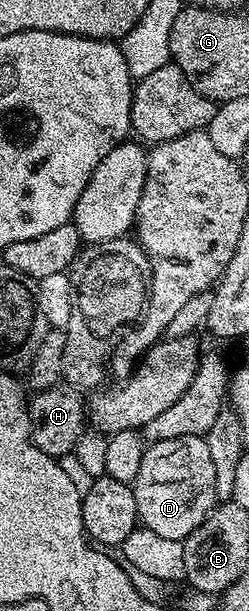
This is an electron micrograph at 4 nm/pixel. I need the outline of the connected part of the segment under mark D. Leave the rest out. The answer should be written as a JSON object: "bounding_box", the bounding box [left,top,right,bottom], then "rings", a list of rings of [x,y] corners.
{"bounding_box":[133,437,217,542],"rings":[[[167,437],[164,441],[150,442],[143,450],[141,467],[137,470],[133,488],[142,528],[153,531],[164,539],[183,542],[217,504],[213,459],[209,459],[206,440],[203,437]]]}

